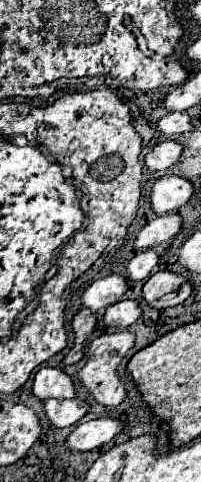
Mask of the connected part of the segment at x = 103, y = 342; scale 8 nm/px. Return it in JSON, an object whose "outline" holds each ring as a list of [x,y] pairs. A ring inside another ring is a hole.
{"outline":[[[123,330],[123,332],[115,332],[115,334],[101,334],[99,338],[95,338],[89,348],[87,348],[87,354],[89,354],[89,360],[87,364],[81,368],[79,372],[79,378],[81,378],[81,384],[91,392],[93,400],[97,400],[99,404],[103,406],[119,406],[125,398],[127,398],[127,388],[125,384],[121,382],[119,374],[117,374],[117,366],[119,362],[123,360],[123,356],[135,346],[135,334]]]}

